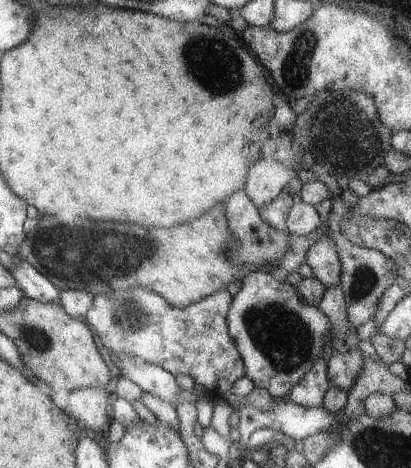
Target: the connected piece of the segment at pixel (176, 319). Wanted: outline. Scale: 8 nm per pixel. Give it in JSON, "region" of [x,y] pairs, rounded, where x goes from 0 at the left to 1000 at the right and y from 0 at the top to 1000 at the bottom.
{"region":[[[321,618],[316,622],[282,622],[282,626],[258,626],[258,630],[234,628],[226,632],[221,658],[209,665],[202,682],[219,694],[219,703],[234,712],[246,737],[253,737],[263,754],[273,759],[282,752],[302,752],[319,761],[345,765],[360,776],[382,780],[409,793],[421,803],[457,801],[470,818],[482,818],[496,827],[501,842],[526,850],[560,850],[564,821],[594,803],[594,782],[577,752],[572,733],[562,716],[555,716],[545,673],[562,645],[560,626],[526,622],[487,643],[474,643],[467,652],[428,656],[409,652],[384,630],[355,626],[345,618]]]}

